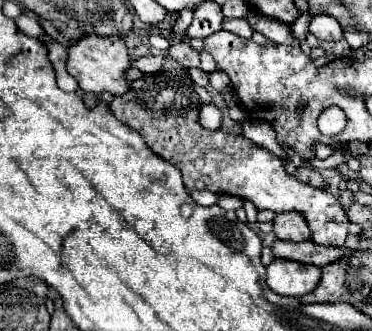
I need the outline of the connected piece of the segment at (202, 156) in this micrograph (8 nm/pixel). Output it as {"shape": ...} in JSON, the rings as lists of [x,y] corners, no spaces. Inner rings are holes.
{"shape":[[[167,59],[165,71],[159,75],[143,75],[131,83],[125,97],[115,97],[111,103],[113,115],[137,131],[145,145],[175,165],[183,173],[185,187],[209,189],[217,195],[229,193],[235,197],[249,199],[257,211],[269,209],[273,213],[297,211],[305,217],[311,229],[311,241],[325,247],[341,247],[347,237],[349,219],[337,197],[325,189],[313,189],[307,183],[297,181],[285,173],[279,157],[267,149],[255,147],[249,139],[235,133],[209,131],[197,121],[199,95],[193,89],[193,81],[187,71],[183,71],[173,59]]]}

